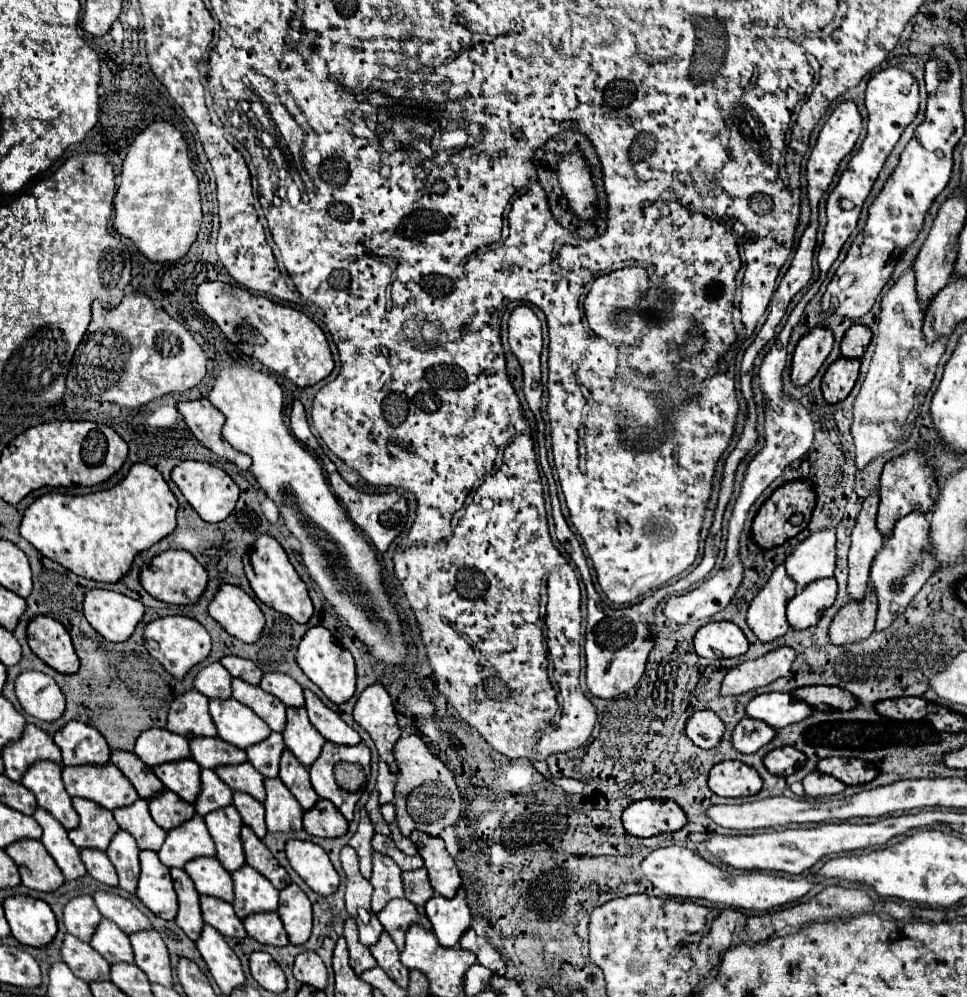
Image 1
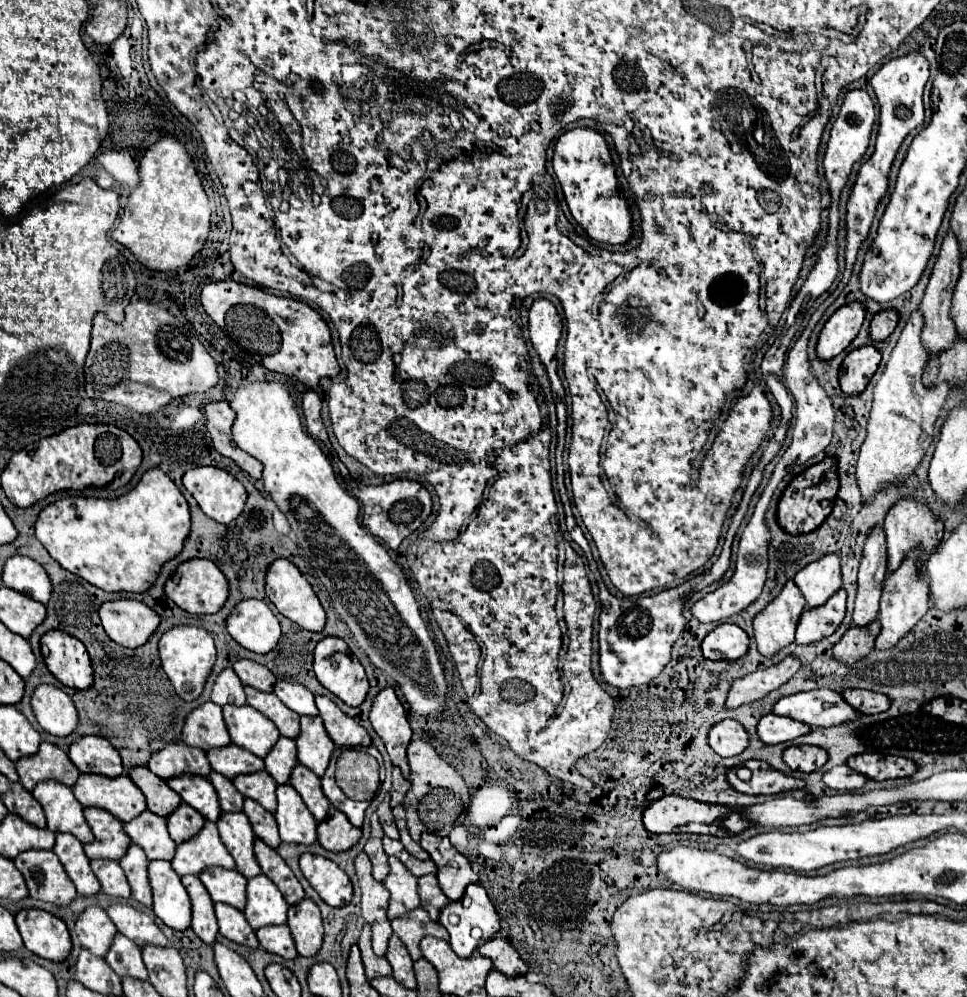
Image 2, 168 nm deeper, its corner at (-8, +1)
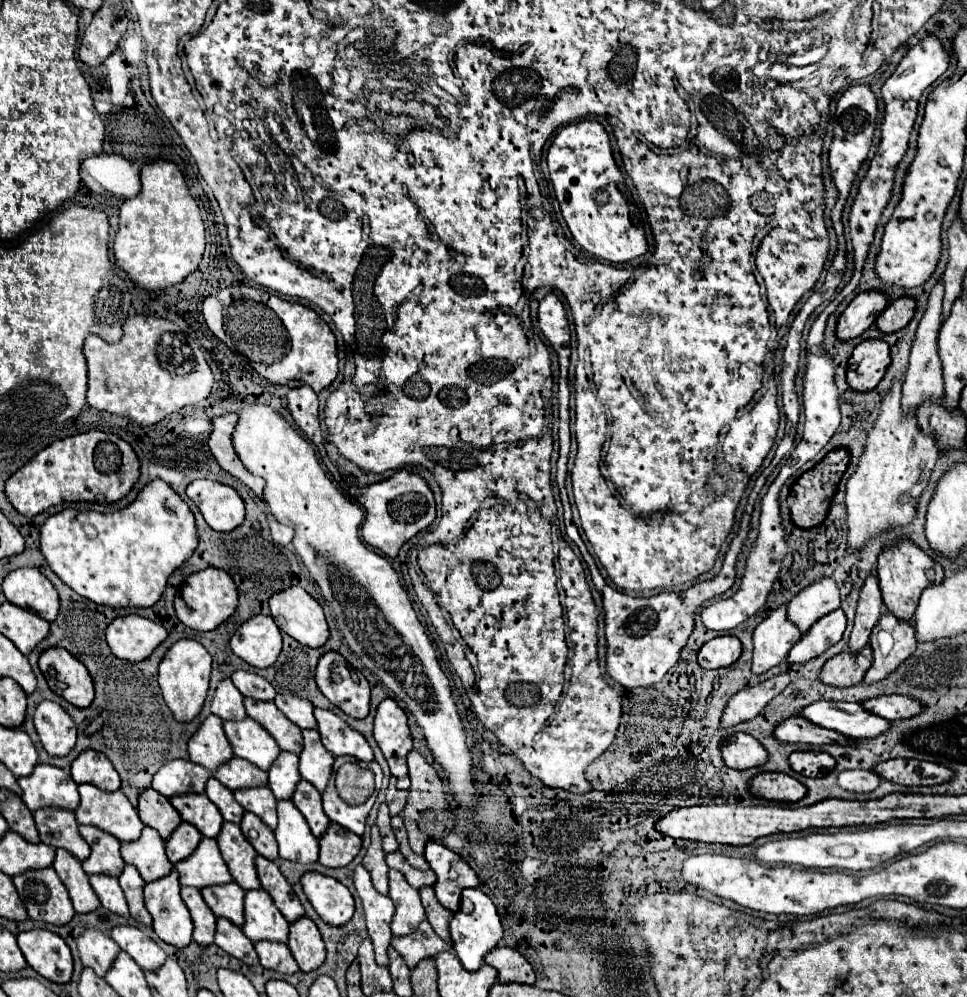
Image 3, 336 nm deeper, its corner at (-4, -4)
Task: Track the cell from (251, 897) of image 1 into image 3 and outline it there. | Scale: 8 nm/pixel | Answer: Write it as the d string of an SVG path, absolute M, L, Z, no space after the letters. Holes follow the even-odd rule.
M257 888L245 894L245 924L241 930L251 942L287 942L289 922L277 910L271 896L263 888Z

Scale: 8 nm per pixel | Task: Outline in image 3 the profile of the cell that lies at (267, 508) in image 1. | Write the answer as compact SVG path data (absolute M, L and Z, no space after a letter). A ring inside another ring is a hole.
M271 520L271 536L273 536L273 542L275 544L289 544L291 538L293 538L293 530L277 520Z

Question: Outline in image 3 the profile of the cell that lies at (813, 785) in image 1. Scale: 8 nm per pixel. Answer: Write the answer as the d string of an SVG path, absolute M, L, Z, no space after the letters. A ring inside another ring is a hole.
M845 770L837 776L837 784L849 792L873 792L879 782L879 776L871 770Z

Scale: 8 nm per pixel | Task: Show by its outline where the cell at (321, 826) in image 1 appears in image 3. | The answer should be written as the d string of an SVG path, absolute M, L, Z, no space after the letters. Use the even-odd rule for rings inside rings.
M331 822L325 834L319 838L321 856L319 862L327 868L341 868L347 866L361 848L361 838L339 824Z

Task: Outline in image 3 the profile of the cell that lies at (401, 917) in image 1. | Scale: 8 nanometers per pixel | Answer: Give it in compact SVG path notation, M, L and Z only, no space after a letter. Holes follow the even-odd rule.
M423 920L417 930L407 936L393 936L391 946L405 958L409 968L415 968L417 962L423 958L433 958L443 950L451 950L451 944L435 936L427 920Z

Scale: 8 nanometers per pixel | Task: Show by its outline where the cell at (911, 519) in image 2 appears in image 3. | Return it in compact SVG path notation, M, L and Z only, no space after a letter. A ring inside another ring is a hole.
M901 538L895 544L887 546L879 554L879 566L877 566L877 576L879 576L879 588L883 592L883 602L885 606L901 620L911 620L917 602L919 602L919 592L935 582L943 580L943 568L937 560L933 560L925 550L921 550L917 544L913 544L909 538Z

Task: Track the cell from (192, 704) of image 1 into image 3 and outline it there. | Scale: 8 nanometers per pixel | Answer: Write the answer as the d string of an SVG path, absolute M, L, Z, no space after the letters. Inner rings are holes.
M215 714L207 716L199 730L191 736L189 744L189 760L205 766L207 770L215 770L219 764L233 758L231 744L223 732L223 720Z

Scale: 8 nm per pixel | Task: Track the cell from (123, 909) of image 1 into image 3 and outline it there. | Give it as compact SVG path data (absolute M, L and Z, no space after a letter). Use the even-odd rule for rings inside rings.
M121 924L111 930L111 938L119 944L123 952L127 952L139 966L141 970L157 970L167 954L161 950L157 942L153 942L143 930L131 924Z

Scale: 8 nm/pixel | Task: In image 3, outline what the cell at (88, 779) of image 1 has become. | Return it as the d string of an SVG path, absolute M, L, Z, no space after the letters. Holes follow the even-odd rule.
M79 784L79 794L81 800L75 808L75 818L79 824L97 826L121 842L129 842L141 836L145 824L123 790L105 792L93 784Z

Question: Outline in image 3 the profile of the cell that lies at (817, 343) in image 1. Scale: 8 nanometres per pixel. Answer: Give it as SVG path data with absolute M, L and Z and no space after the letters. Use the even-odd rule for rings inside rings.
M861 292L857 294L837 322L837 338L841 342L853 340L861 336L869 326L873 326L875 318L885 310L887 296L881 292Z

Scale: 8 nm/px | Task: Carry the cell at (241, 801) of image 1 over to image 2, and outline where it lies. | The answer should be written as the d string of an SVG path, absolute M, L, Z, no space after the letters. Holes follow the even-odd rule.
M245 799L245 809L243 811L249 817L257 839L261 839L263 843L267 843L273 849L279 847L281 839L279 839L279 831L277 831L277 823L275 823L273 813L269 813L267 809L263 809L253 799Z

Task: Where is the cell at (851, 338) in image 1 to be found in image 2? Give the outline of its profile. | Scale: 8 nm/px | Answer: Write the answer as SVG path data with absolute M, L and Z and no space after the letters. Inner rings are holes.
M895 309L879 311L879 313L873 317L871 325L869 325L869 333L871 333L873 339L883 341L883 339L887 339L887 337L895 331L897 323L899 323L899 313L897 313Z

